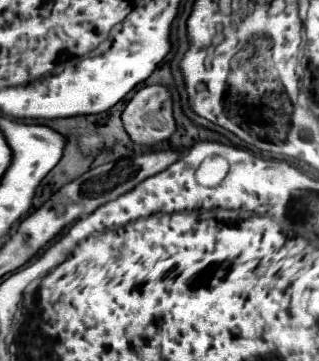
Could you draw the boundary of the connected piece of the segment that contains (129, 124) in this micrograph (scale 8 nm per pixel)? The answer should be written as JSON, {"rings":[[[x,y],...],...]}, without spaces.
{"rings":[[[165,85],[139,89],[123,111],[123,125],[139,145],[155,145],[175,131],[173,97]]]}

